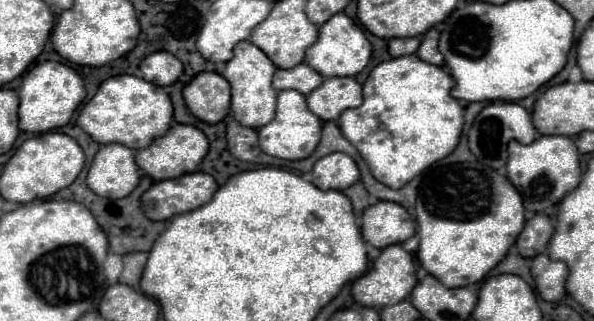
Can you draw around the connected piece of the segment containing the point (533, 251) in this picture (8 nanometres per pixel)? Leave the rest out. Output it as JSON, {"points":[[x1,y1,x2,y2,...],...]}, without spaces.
{"points":[[535,214,531,220,527,220,523,232,517,236,517,250,523,258,533,258,537,254,543,254,553,234,553,226,549,216]]}

